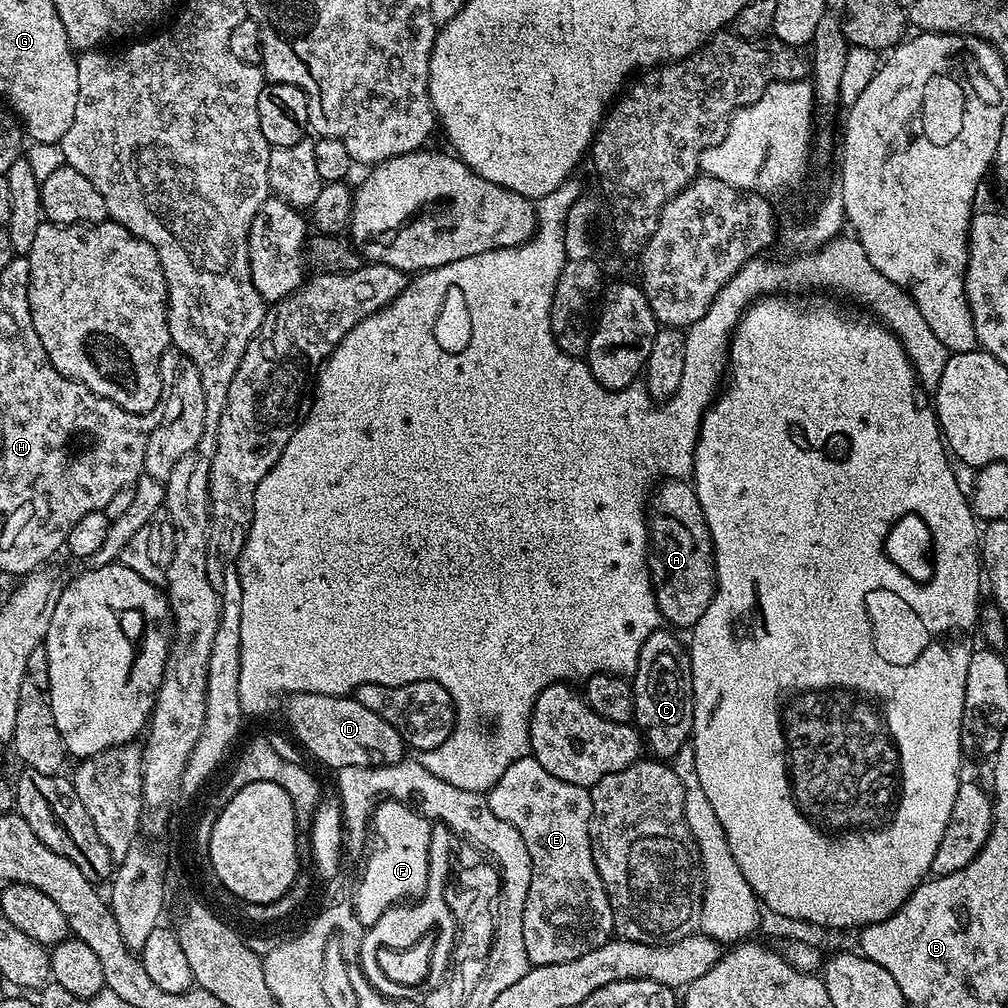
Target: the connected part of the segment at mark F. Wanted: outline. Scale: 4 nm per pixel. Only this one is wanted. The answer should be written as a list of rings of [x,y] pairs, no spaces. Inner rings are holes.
[[[387,802],[379,814],[372,816],[374,834],[383,839],[384,848],[372,852],[363,865],[353,908],[361,927],[370,928],[382,914],[391,911],[394,904],[423,897],[428,888],[430,830],[433,823],[411,805]]]

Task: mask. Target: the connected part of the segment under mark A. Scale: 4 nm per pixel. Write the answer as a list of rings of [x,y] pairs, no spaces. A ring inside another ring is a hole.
[[[665,479],[651,493],[648,571],[652,573],[656,608],[669,625],[677,624],[672,625],[677,629],[691,629],[698,618],[706,614],[706,606],[710,606],[710,602],[716,597],[716,559],[712,553],[712,535],[706,526],[696,489],[687,479]]]

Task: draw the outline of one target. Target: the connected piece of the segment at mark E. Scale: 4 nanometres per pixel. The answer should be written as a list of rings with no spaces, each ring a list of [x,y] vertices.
[[[526,755],[521,760],[515,760],[502,774],[502,778],[498,778],[498,782],[487,789],[486,795],[490,810],[494,810],[494,814],[498,814],[502,822],[510,822],[510,826],[514,826],[514,830],[522,834],[522,839],[530,850],[530,894],[526,894],[526,910],[522,910],[522,934],[526,937],[529,965],[546,966],[570,962],[613,939],[610,898],[598,874],[592,853],[591,791],[570,782],[562,782],[562,778],[554,778],[554,774],[546,771],[531,755]]]

